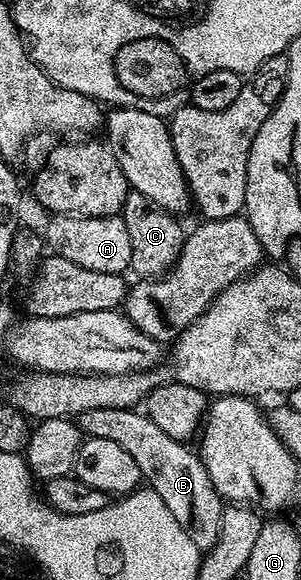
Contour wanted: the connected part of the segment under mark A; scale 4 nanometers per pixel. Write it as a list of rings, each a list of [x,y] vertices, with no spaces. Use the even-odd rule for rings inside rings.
[[[54,214],[43,229],[43,242],[56,257],[71,260],[79,268],[91,268],[91,272],[125,274],[131,264],[131,241],[124,220],[111,218],[72,218],[70,214]]]

